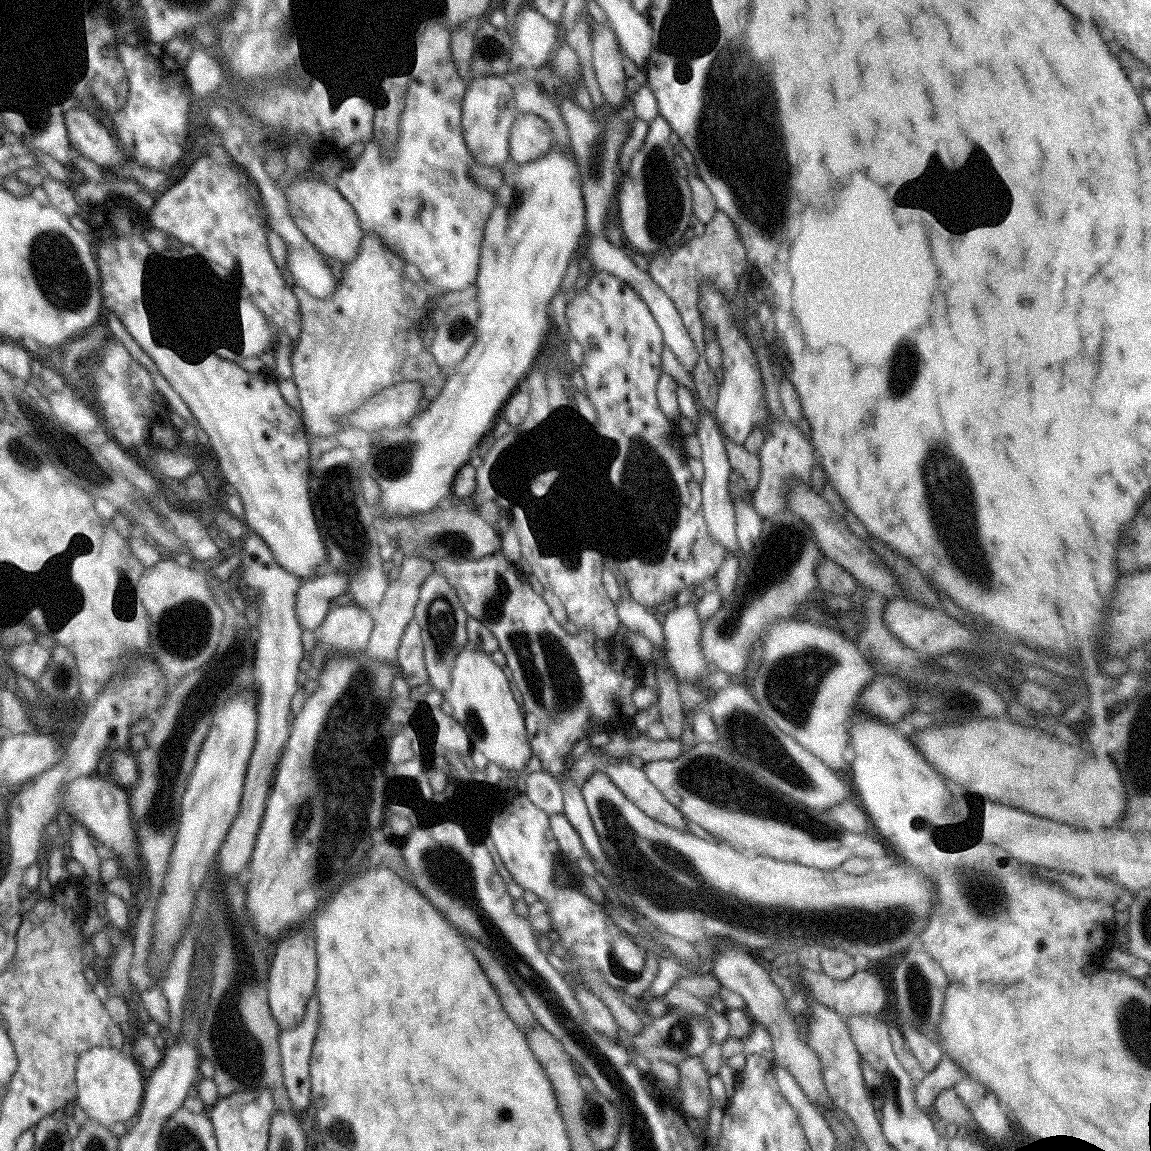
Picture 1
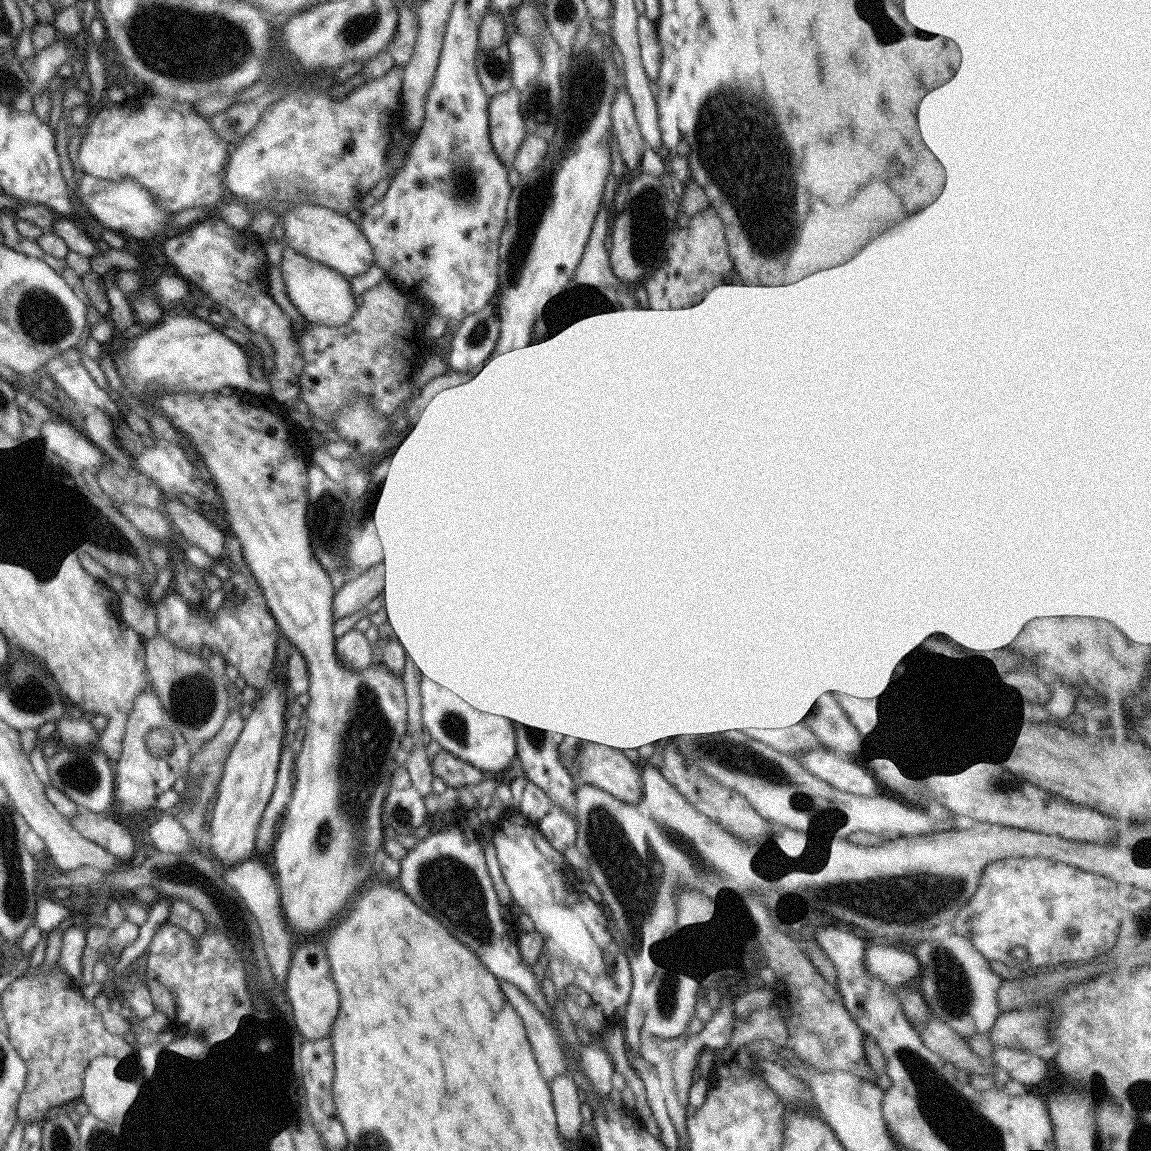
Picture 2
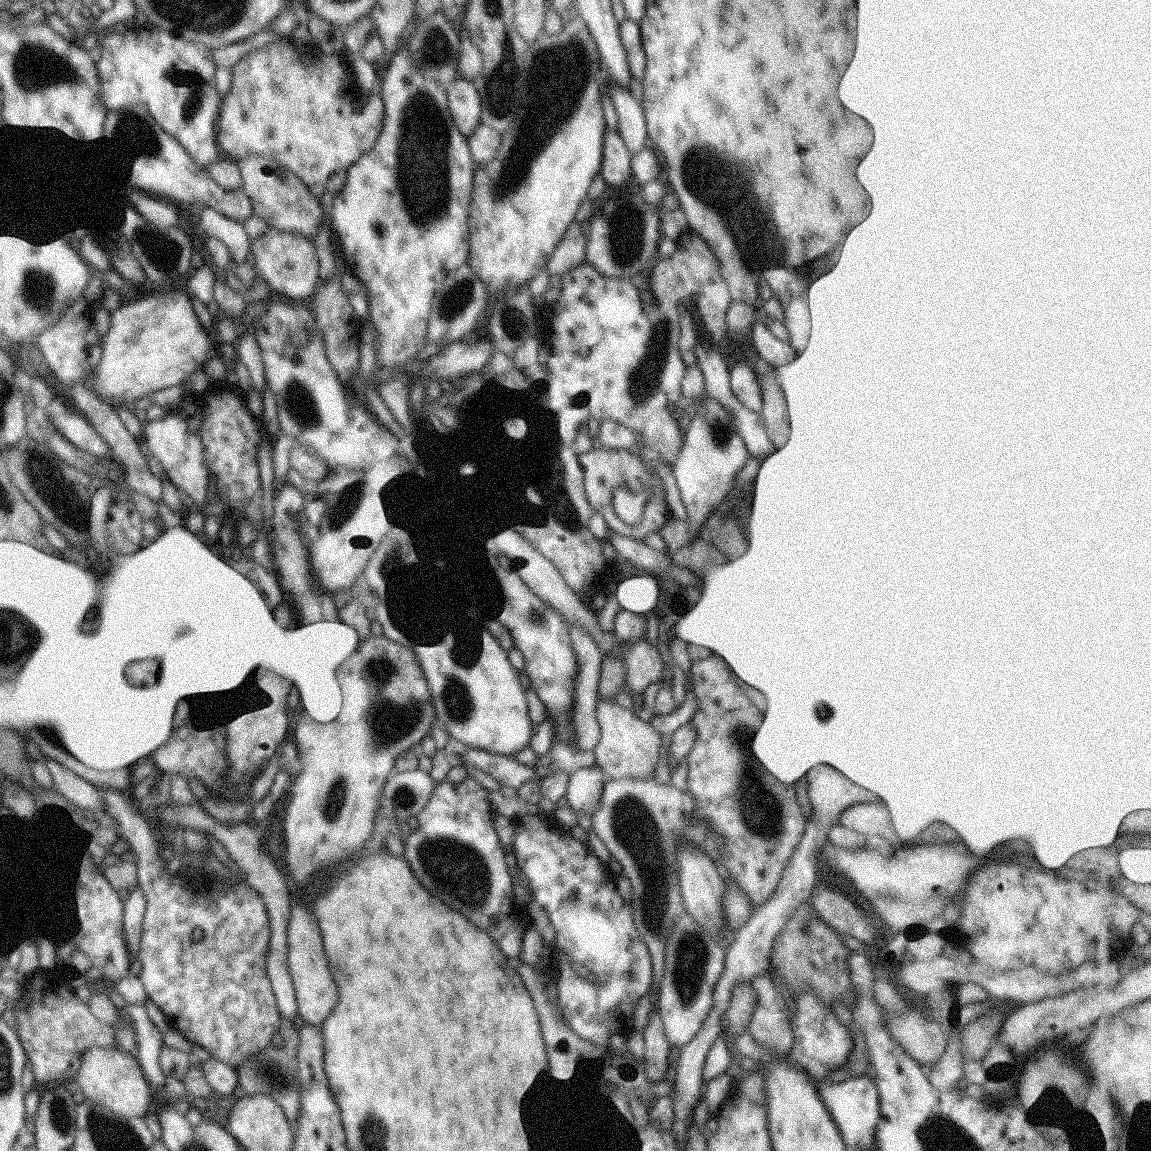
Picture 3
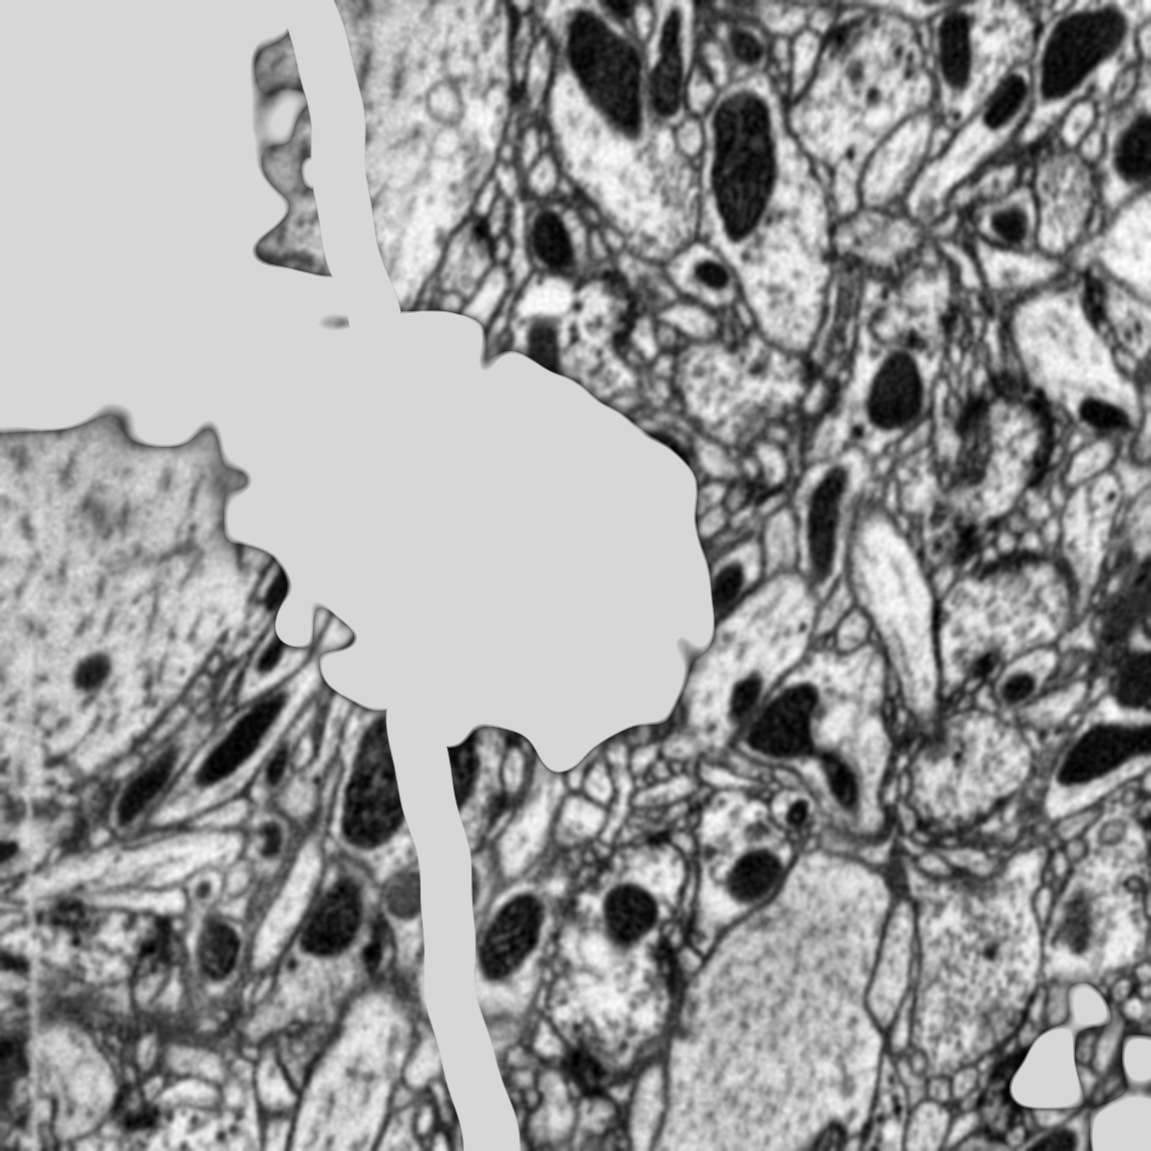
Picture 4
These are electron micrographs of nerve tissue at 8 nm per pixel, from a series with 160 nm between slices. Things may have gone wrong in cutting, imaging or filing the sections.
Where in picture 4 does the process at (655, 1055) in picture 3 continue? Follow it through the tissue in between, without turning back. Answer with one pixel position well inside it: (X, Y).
(550, 1124)

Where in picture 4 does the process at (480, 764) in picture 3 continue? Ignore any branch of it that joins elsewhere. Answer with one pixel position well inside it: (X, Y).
(662, 794)

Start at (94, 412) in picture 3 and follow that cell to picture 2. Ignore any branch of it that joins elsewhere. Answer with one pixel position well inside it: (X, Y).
(205, 533)

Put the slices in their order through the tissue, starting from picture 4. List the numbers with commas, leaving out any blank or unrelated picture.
4, 3, 2, 1

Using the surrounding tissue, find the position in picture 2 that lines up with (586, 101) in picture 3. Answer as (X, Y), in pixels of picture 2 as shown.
(613, 106)

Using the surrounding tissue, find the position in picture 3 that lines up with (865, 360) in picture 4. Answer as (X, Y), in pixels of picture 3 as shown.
(325, 368)

